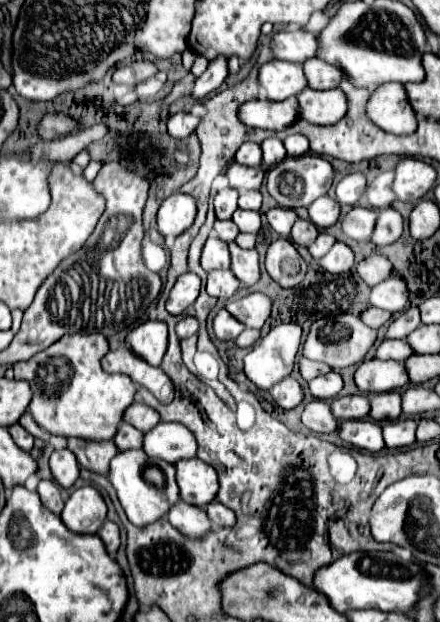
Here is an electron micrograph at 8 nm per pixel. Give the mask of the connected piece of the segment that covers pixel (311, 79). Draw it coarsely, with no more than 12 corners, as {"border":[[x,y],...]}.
{"border":[[320,57],[304,61],[312,89],[334,89],[342,71]]}

